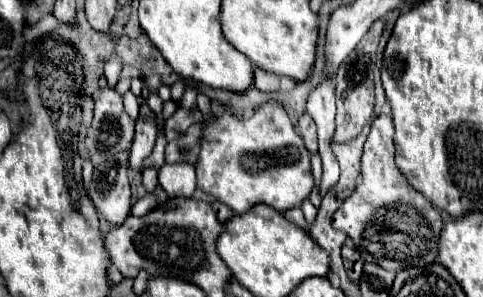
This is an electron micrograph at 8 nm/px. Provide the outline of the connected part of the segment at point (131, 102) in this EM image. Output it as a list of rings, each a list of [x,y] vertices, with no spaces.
[[[128,91],[123,96],[123,104],[125,112],[134,120],[139,116],[140,107],[136,96],[132,91]]]

